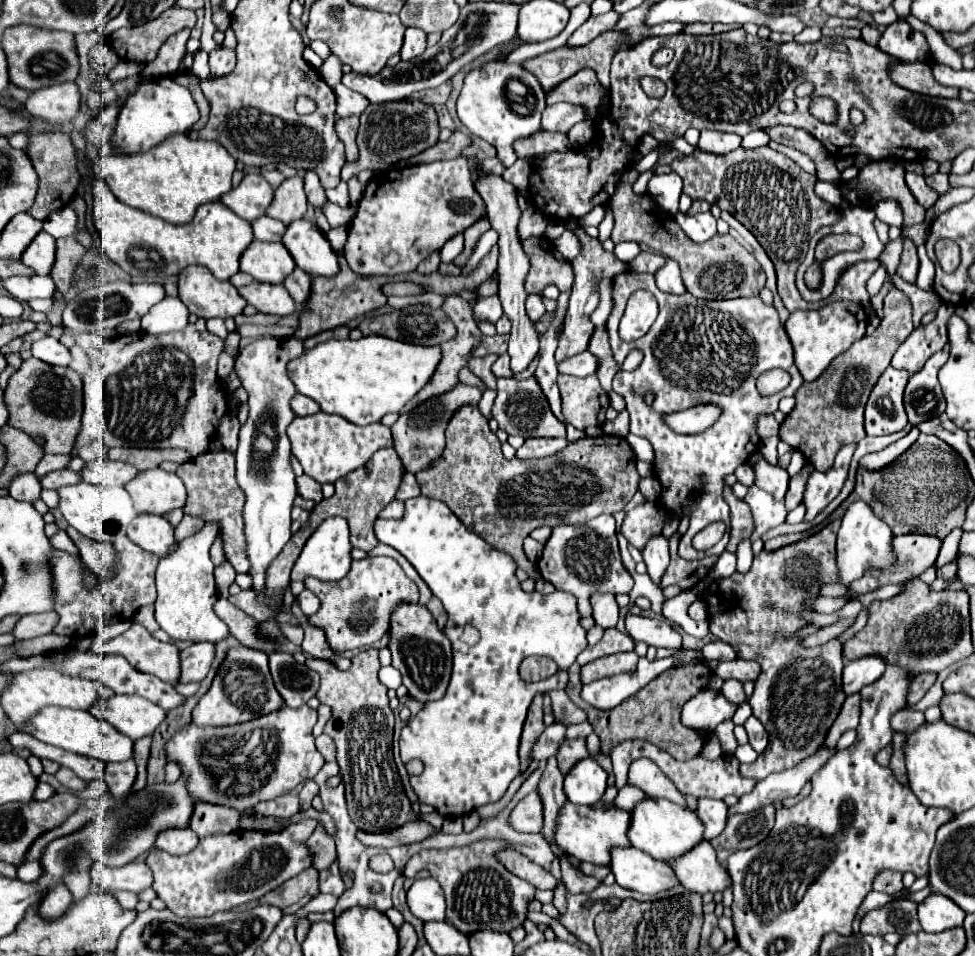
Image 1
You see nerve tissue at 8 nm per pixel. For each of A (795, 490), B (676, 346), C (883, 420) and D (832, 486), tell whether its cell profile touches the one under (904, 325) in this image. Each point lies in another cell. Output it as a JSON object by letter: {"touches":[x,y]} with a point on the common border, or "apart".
{"A":{"touches":[810,464]},"B":{"touches":[798,389]},"C":{"touches":[869,396]},"D":{"touches":[835,458]}}

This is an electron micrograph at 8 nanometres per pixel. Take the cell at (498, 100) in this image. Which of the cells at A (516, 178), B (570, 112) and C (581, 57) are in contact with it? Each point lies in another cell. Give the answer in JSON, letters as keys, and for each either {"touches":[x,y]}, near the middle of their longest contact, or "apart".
{"A":{"touches":[511,165]},"B":{"touches":[540,117]},"C":{"touches":[535,77]}}

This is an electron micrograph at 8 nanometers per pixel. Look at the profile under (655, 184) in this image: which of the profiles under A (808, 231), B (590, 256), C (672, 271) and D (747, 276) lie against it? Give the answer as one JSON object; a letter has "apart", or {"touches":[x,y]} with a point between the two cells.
{"A":{"touches":[681,179]},"B":"apart","C":"apart","D":{"touches":[657,203]}}

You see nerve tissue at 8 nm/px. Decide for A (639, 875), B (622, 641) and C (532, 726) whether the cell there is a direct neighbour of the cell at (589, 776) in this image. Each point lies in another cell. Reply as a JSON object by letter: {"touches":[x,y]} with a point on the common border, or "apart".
{"A":"apart","B":"apart","C":"apart"}

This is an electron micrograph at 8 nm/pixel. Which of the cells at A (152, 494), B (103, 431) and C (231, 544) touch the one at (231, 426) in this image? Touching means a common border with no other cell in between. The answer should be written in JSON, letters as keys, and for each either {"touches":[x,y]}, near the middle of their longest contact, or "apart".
{"A":"apart","B":{"touches":[220,422]},"C":{"touches":[229,450]}}

